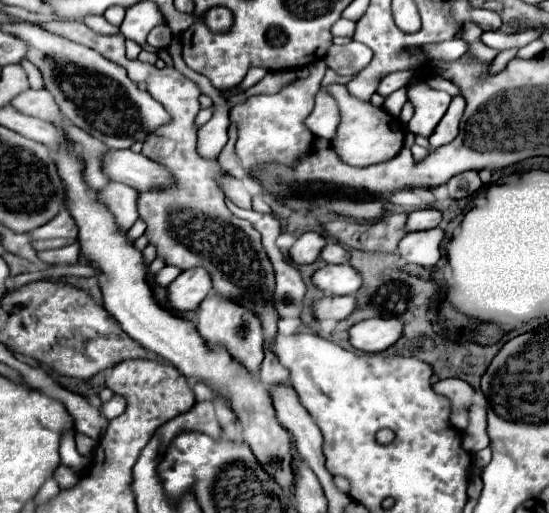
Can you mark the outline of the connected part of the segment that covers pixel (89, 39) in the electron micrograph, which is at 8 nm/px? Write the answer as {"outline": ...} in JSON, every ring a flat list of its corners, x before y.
{"outline":[[50,20,40,22,40,26,56,36,68,38,72,42,84,44,104,58,120,64,126,68,128,78,132,82,146,84,146,90,158,100,172,120,166,126,156,128,144,140,142,154,158,164,162,164,174,178,174,186,152,188,146,192,138,192,138,216,146,222,146,236,150,244,156,248,156,256,162,258,166,264,176,266,180,270,190,268,206,268,212,278,212,294,228,298,252,314,258,316,264,330,264,362,260,366,260,378,266,384,274,382,288,382,288,370,278,362,276,354,266,348,272,338,278,334,280,314,274,306,274,268,268,260,264,246,260,242,260,232,248,222,236,218,228,206,224,204,224,190,218,184,218,176,222,174,218,160,204,158,196,148,196,114,200,110,198,96,200,88,182,76,176,68,162,68,158,70,152,64,144,64,140,60,130,60,124,56,124,36,100,36,92,32,84,22,70,22,70,20]]}

